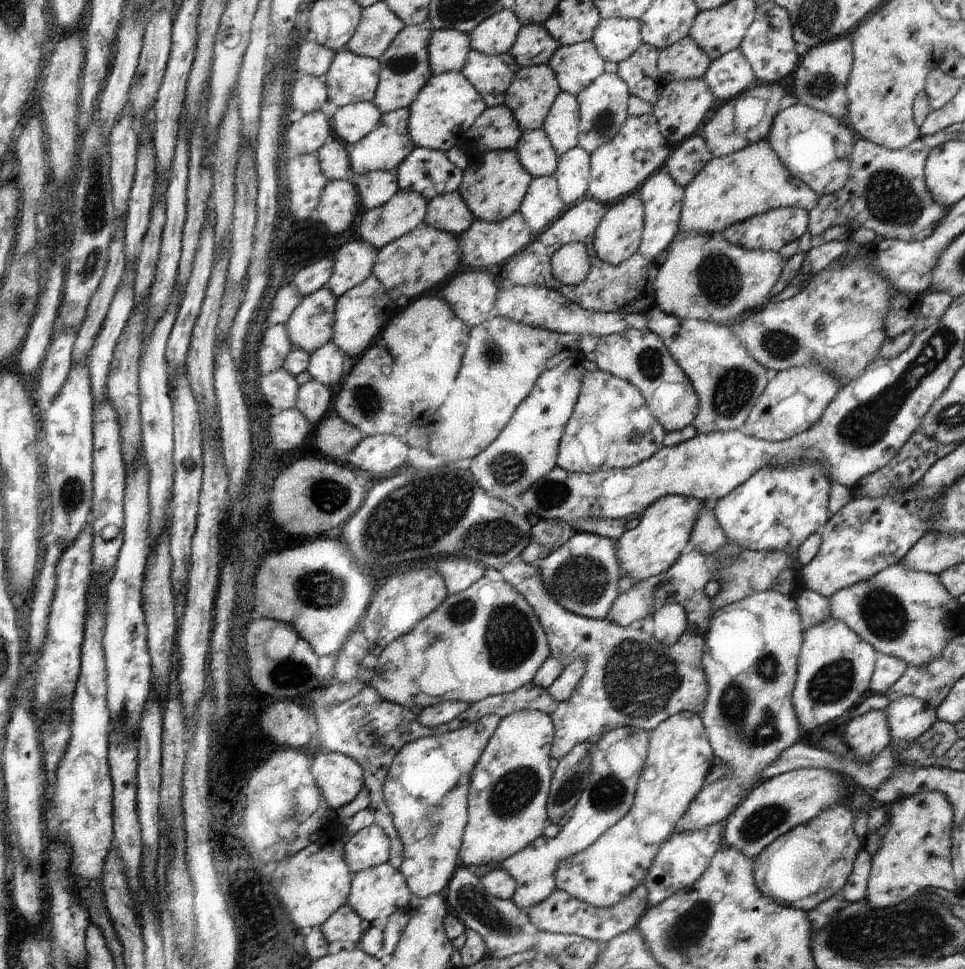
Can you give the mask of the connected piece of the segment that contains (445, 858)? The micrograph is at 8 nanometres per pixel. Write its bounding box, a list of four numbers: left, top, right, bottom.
[383,716,500,898]

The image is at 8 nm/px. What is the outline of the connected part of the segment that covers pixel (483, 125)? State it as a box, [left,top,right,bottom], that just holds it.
[468,105,522,151]

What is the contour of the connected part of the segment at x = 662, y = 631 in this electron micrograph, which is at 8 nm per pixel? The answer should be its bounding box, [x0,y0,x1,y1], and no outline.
[653,603,687,645]

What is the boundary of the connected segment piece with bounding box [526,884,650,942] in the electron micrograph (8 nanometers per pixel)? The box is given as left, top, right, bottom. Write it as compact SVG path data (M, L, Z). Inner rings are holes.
M645 884L638 885L630 894L610 908L592 906L570 894L554 889L554 892L540 904L526 910L528 920L542 932L578 935L597 942L608 942L619 934L636 928L640 917L650 907Z

